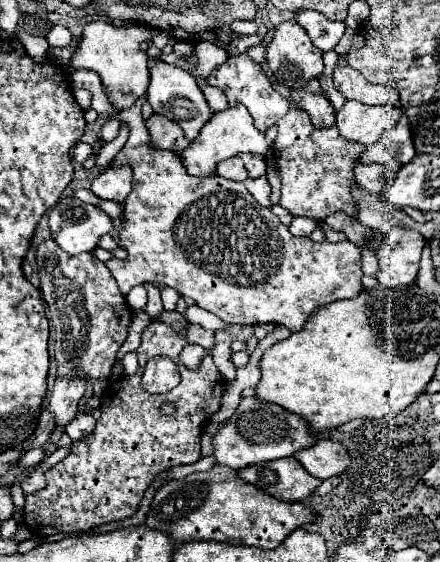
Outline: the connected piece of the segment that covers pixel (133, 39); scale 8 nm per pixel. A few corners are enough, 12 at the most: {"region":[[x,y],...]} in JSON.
{"region":[[85,25],[71,57],[127,109],[149,87],[153,29]]}

